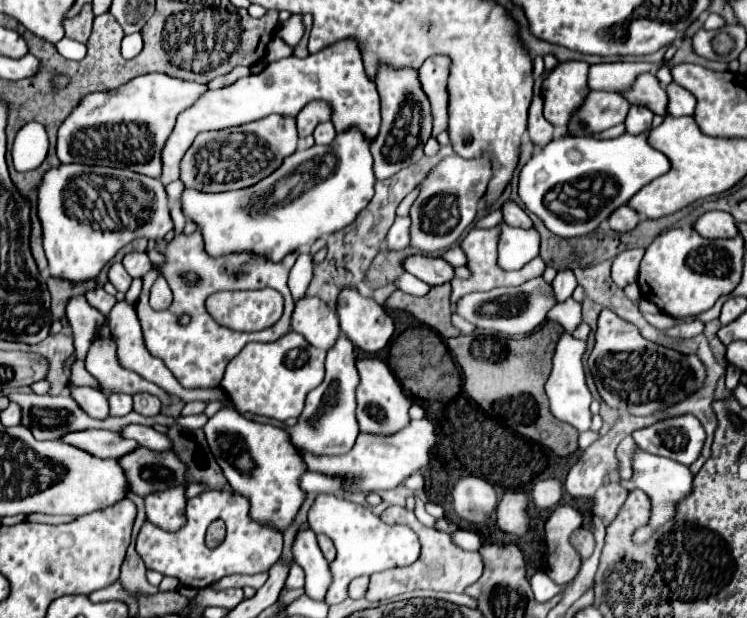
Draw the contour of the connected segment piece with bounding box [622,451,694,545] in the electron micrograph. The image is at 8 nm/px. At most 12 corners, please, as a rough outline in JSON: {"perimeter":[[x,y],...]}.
{"perimeter":[[636,451],[626,489],[652,499],[648,523],[632,535],[648,541],[676,517],[694,473],[676,461]]}

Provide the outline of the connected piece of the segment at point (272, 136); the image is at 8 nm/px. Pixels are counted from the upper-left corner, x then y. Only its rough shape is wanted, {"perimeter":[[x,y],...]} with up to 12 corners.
{"perimeter":[[270,115],[200,133],[180,181],[244,189],[296,151],[296,121]]}

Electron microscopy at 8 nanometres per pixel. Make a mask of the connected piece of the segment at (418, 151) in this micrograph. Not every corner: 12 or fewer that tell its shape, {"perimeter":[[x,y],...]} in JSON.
{"perimeter":[[380,65],[376,179],[424,157],[430,101],[418,69]]}

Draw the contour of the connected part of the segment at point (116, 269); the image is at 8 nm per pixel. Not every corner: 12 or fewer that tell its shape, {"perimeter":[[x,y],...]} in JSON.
{"perimeter":[[122,263],[110,267],[108,279],[116,291],[126,293],[132,277]]}

